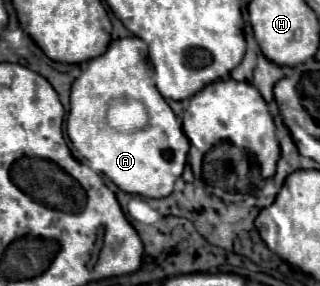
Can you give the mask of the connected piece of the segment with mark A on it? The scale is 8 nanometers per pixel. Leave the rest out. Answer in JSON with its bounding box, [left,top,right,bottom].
[66,39,190,199]

